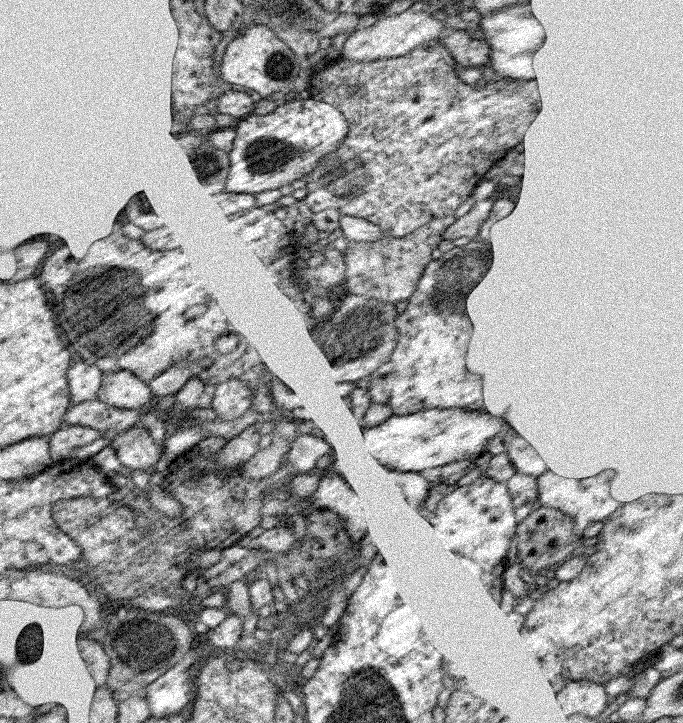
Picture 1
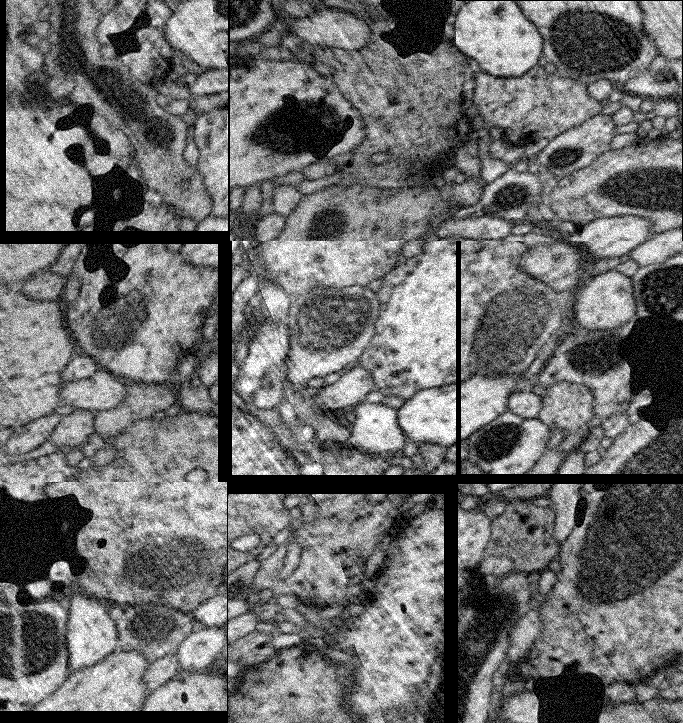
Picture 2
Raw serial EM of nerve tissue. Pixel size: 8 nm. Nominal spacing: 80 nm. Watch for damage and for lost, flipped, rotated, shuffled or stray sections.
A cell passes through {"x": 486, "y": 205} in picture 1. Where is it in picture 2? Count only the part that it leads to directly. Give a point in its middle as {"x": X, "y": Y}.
{"x": 486, "y": 228}

